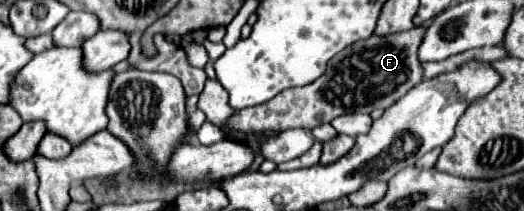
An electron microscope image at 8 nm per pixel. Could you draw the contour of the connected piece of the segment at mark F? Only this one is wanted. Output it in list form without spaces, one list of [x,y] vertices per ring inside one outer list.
[[[413,27],[411,31],[389,35],[373,33],[369,39],[355,41],[339,51],[335,59],[327,63],[327,71],[313,83],[281,91],[257,107],[239,109],[227,119],[225,127],[241,133],[283,131],[287,127],[313,129],[345,113],[371,113],[375,109],[387,109],[423,81],[423,67],[417,55],[425,31],[425,27]]]

